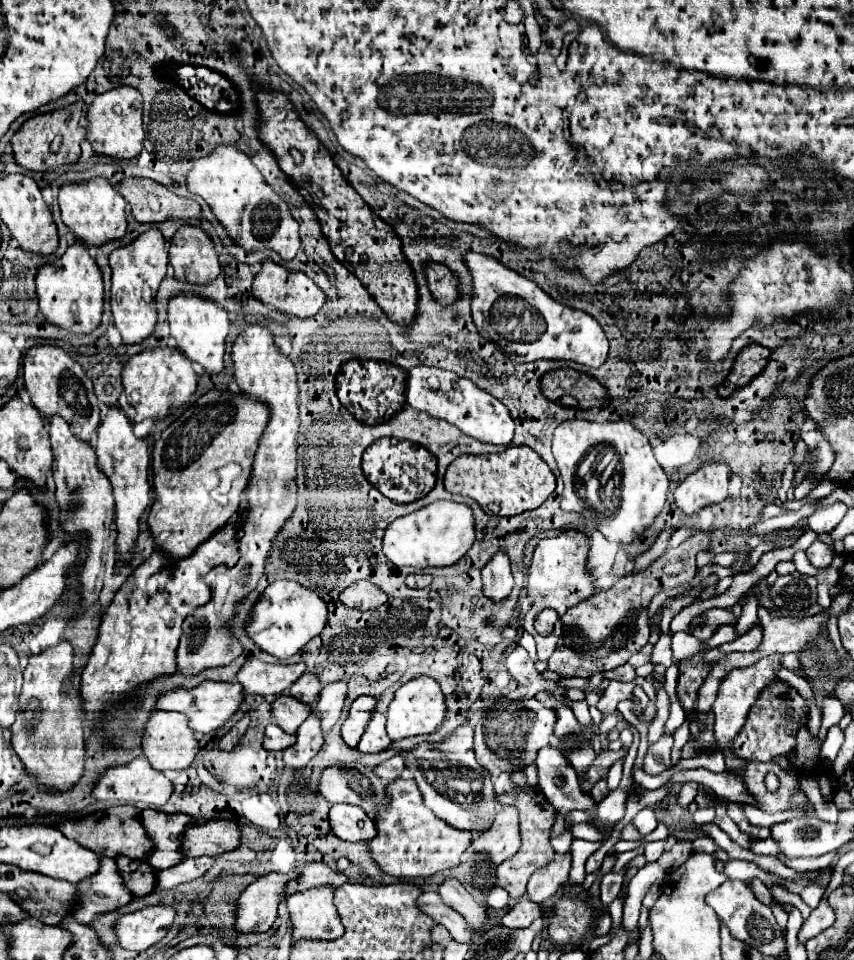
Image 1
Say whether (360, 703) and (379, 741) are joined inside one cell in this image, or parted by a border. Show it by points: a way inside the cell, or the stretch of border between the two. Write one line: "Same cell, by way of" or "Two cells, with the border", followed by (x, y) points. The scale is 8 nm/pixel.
Two cells, with the border (357, 747), (358, 743), (360, 742), (361, 736), (367, 729), (368, 721), (371, 720), (371, 714), (375, 711)

